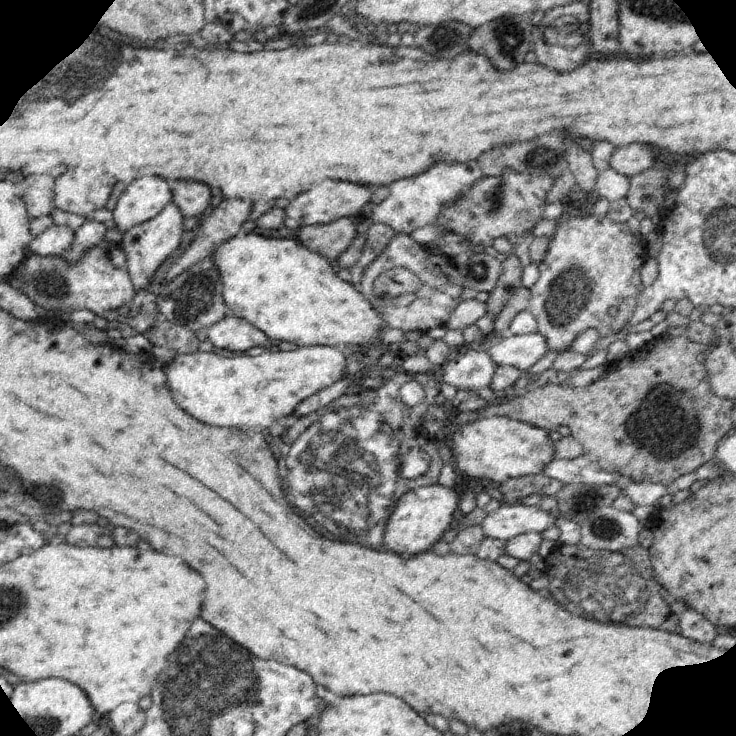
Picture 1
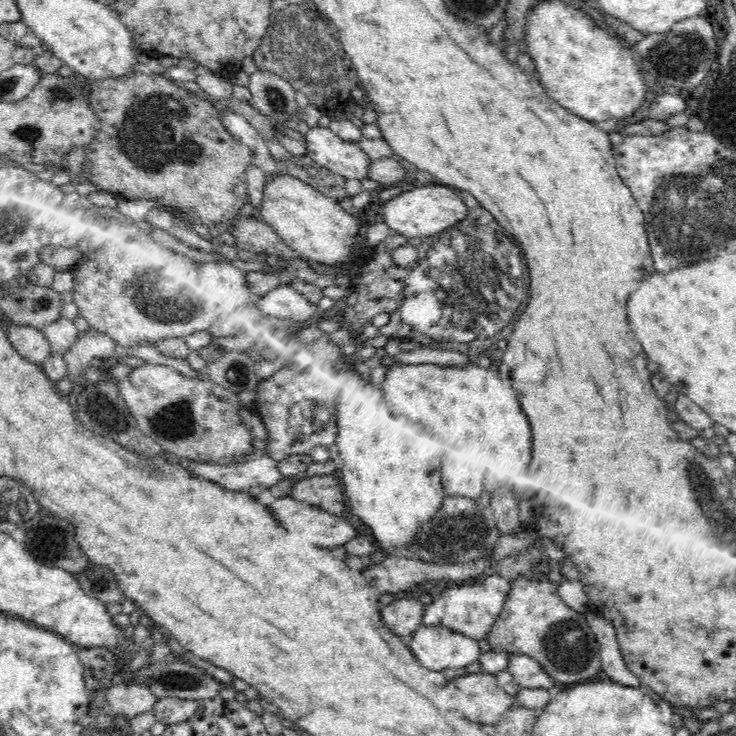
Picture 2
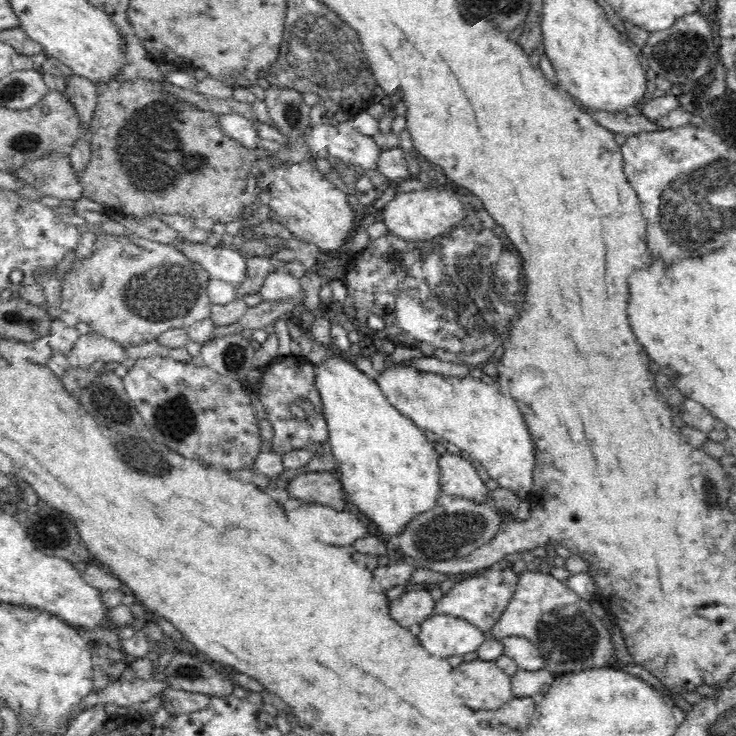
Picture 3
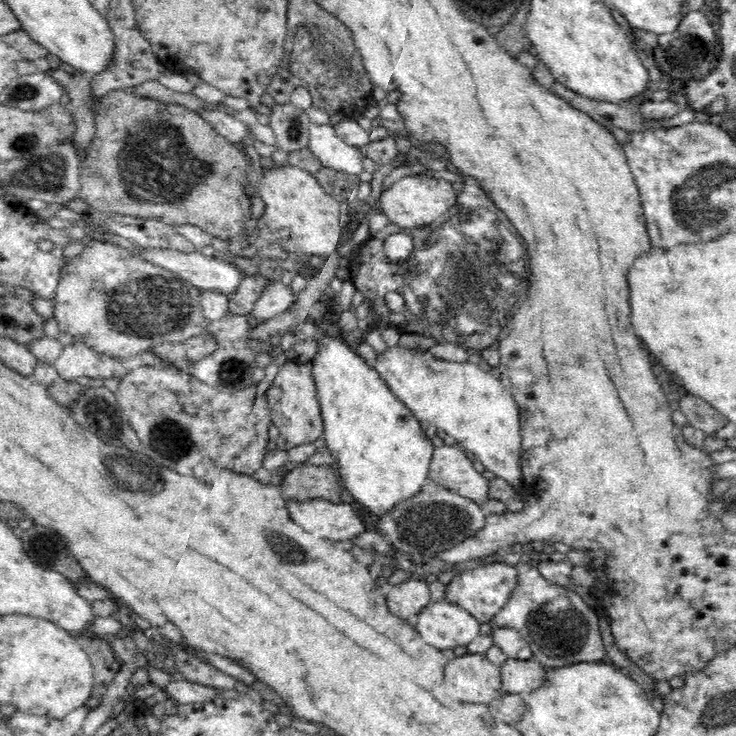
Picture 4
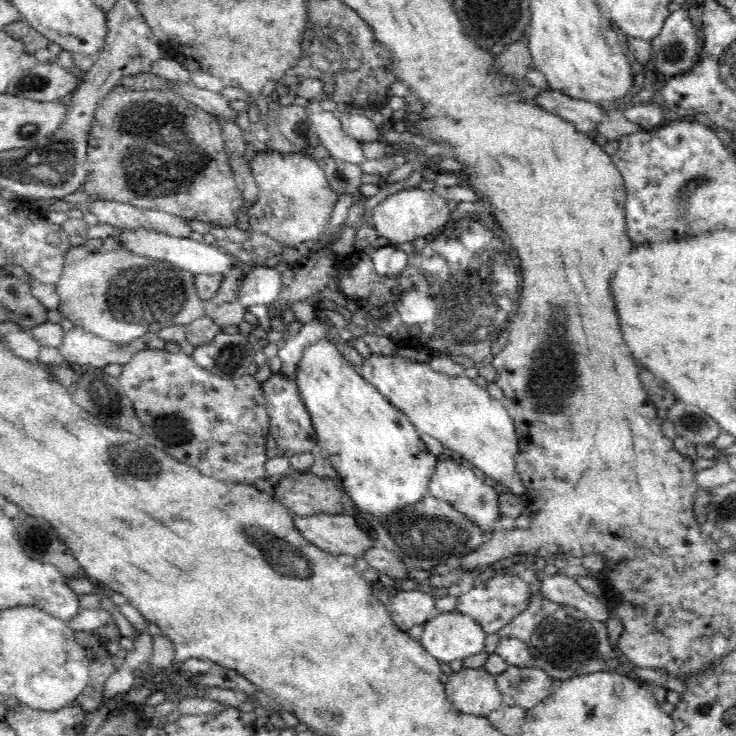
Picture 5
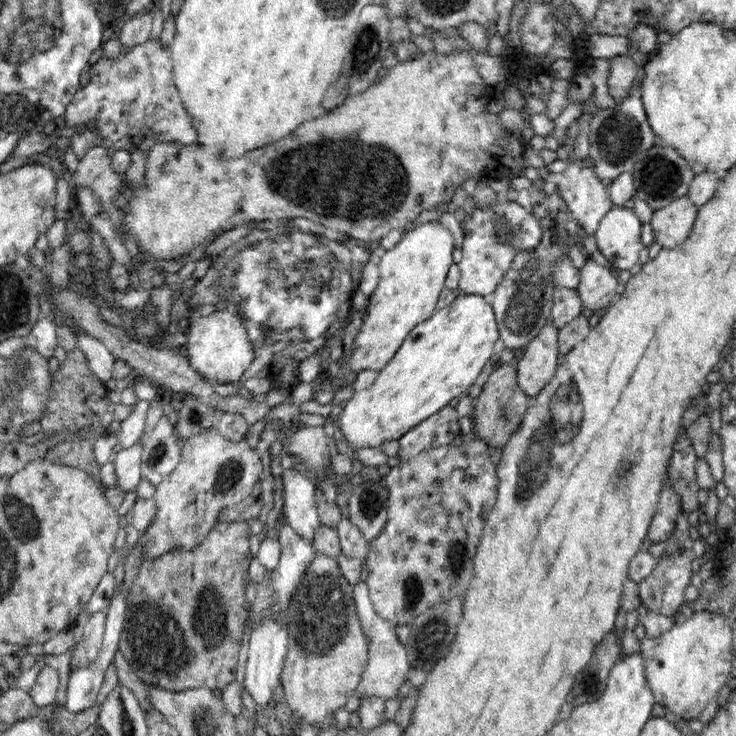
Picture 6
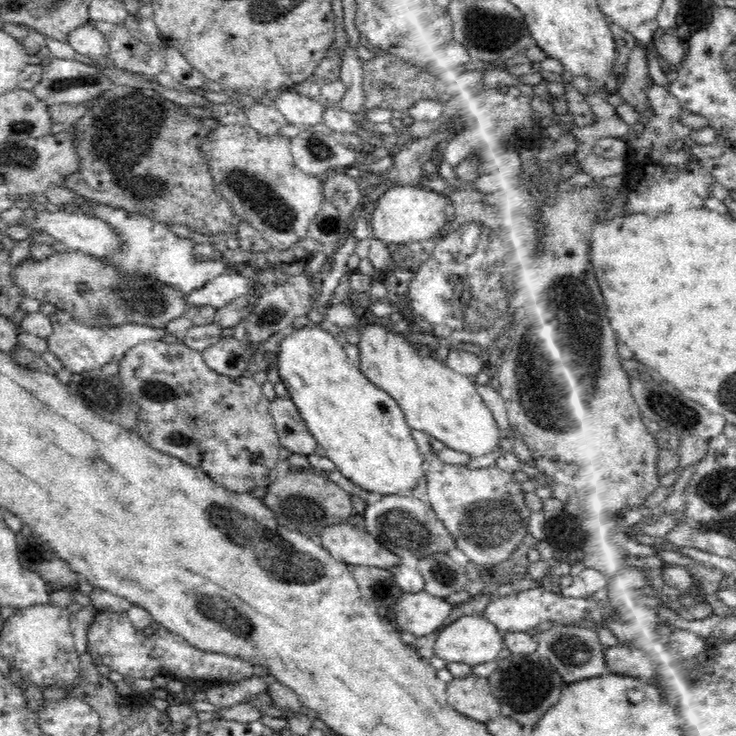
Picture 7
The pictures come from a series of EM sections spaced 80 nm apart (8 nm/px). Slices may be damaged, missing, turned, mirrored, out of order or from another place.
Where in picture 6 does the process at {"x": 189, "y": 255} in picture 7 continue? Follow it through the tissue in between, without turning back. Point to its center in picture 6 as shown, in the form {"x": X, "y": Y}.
{"x": 273, "y": 595}

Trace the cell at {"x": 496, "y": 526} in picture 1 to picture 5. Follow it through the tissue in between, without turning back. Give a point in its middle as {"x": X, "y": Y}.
{"x": 330, "y": 131}

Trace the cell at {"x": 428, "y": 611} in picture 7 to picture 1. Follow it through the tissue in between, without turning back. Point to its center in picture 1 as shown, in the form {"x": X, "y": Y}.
{"x": 191, "y": 198}

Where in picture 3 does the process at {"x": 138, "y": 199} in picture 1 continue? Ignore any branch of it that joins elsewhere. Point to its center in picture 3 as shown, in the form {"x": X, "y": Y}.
{"x": 446, "y": 637}

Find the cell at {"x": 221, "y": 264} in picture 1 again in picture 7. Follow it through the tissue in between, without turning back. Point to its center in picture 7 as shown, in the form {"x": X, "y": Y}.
{"x": 366, "y": 435}

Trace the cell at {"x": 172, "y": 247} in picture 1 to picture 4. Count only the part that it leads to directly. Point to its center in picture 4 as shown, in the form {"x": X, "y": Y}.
{"x": 482, "y": 592}

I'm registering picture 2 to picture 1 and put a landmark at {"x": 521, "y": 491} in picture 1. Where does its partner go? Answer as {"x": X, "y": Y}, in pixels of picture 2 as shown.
{"x": 322, "y": 179}

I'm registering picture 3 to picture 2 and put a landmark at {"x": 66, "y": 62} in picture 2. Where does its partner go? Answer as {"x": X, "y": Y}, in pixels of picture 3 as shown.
{"x": 67, "y": 69}

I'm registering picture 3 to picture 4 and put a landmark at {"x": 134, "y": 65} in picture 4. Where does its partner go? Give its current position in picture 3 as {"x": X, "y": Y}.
{"x": 131, "y": 61}

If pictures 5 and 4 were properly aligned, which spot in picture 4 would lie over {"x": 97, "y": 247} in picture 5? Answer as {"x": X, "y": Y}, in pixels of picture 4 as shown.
{"x": 90, "y": 254}

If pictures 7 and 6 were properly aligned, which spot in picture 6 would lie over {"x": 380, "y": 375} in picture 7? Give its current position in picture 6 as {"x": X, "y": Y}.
{"x": 383, "y": 351}

